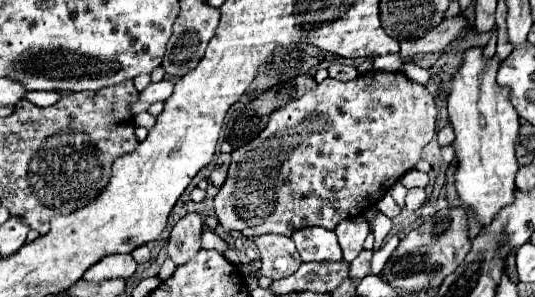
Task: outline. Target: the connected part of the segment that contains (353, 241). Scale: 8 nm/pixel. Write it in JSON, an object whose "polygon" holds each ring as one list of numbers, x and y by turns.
{"polygon":[[355,216,353,220,343,220,335,228,335,234,337,234,339,246,343,250,343,260,351,262,363,250,363,240,369,234,367,220,363,216]]}

